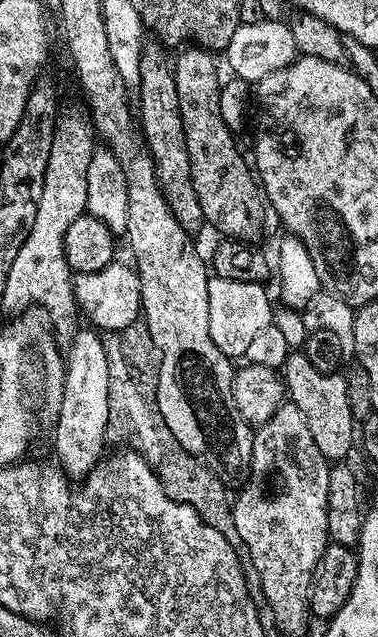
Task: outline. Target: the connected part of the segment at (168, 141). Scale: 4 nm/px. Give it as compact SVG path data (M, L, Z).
M145 41L140 57L140 114L138 110L138 129L152 155L156 169L156 179L164 193L166 204L174 212L178 224L189 232L196 232L205 225L202 204L198 204L198 192L194 192L190 156L186 152L186 132L182 128L182 112L178 108L178 84L172 75L174 66L163 42Z

